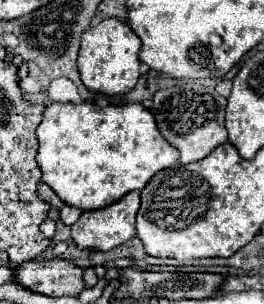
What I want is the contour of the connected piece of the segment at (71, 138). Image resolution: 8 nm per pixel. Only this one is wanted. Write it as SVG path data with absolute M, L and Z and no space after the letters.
M53 102L45 108L43 120L37 128L39 152L37 164L43 172L43 182L49 184L55 194L69 206L81 210L105 208L131 190L143 190L145 184L163 168L177 164L179 152L175 146L167 144L157 130L153 114L143 104L123 104L123 106L97 106L95 103L61 104Z

